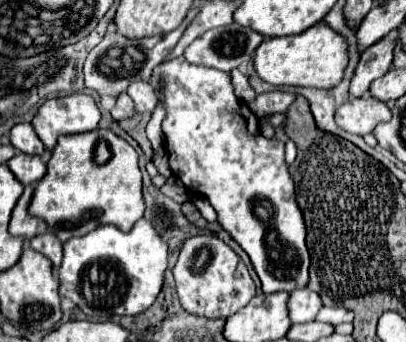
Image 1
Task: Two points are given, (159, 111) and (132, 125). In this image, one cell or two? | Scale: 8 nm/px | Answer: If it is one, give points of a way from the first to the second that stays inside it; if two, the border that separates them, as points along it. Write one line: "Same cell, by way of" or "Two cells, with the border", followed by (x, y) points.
Two cells, with the border (150, 114), (150, 120), (146, 126), (145, 132), (152, 145), (153, 152)

